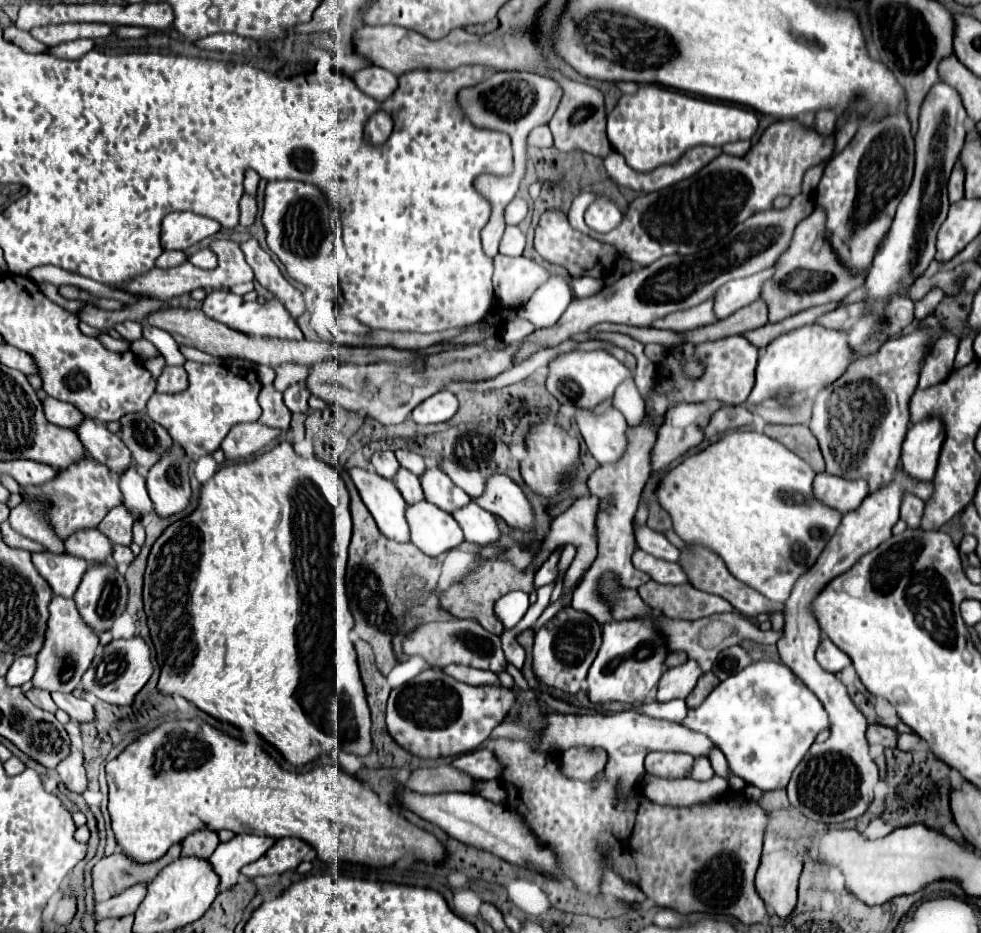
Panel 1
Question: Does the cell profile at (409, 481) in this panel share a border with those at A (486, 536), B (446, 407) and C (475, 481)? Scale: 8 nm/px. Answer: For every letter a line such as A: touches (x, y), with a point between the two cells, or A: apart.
A: apart
B: apart
C: apart

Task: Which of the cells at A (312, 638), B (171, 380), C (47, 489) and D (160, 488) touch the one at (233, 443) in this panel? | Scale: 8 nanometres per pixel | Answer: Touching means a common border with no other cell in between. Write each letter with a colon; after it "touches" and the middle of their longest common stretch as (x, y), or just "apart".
A: touches (241, 459)
B: apart
C: apart
D: apart

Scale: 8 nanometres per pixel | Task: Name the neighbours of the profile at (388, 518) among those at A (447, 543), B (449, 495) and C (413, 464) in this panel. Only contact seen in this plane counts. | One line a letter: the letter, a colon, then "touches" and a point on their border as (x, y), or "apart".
A: touches (407, 522)
B: apart
C: apart

